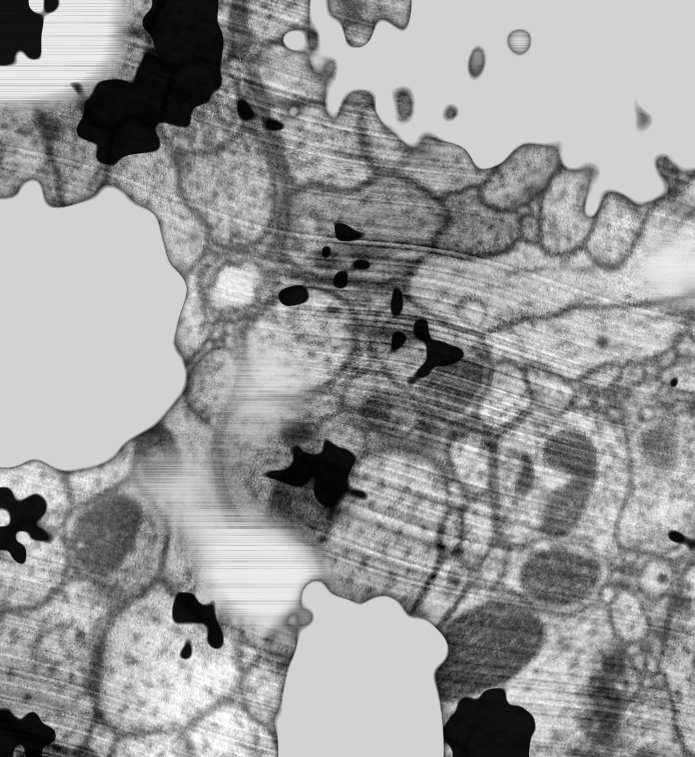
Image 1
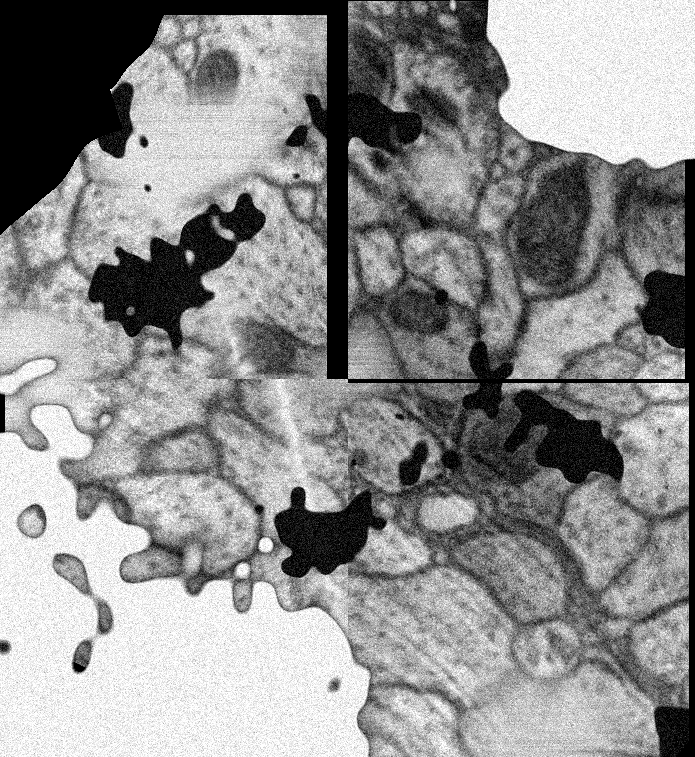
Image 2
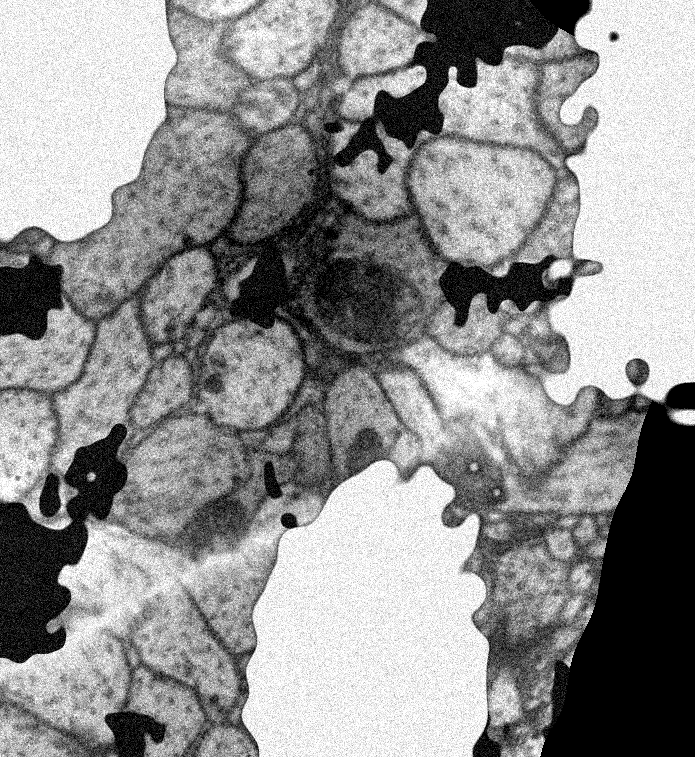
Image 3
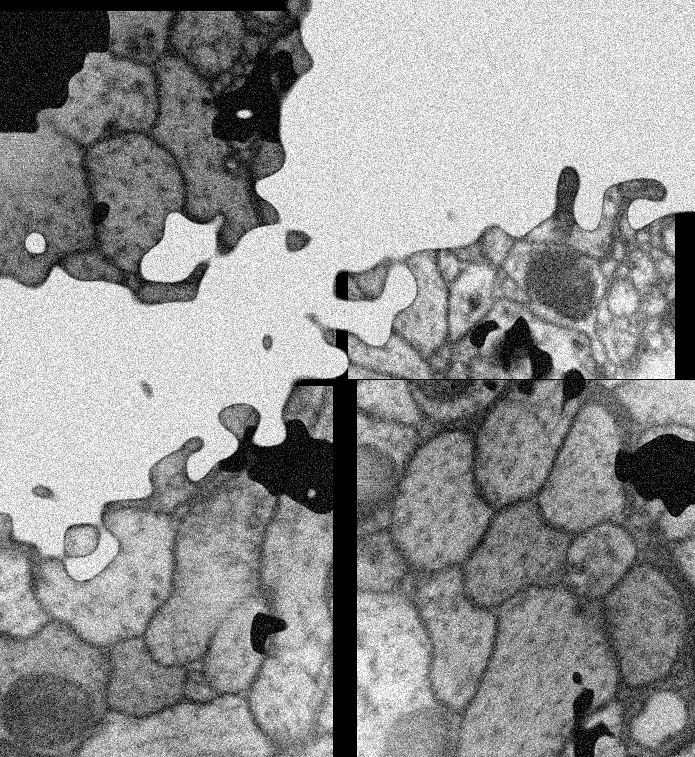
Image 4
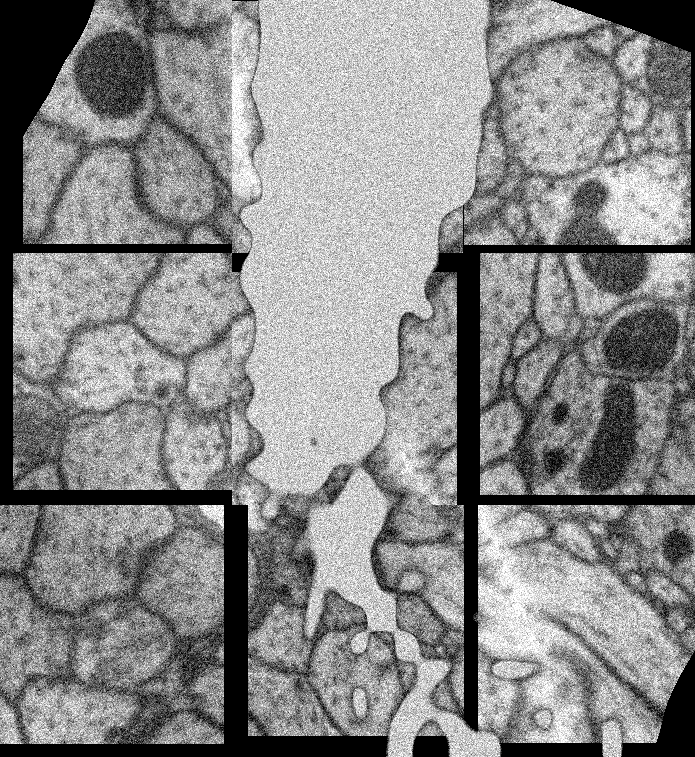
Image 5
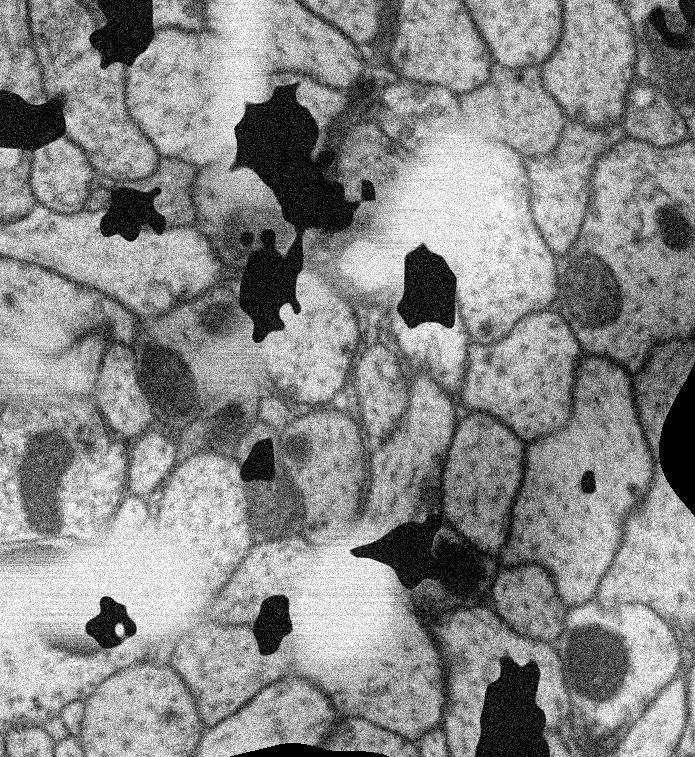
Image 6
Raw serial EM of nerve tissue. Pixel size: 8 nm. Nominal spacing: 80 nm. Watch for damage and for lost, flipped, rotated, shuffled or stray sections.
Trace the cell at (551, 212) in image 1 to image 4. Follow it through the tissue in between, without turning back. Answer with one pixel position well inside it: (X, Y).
(233, 653)

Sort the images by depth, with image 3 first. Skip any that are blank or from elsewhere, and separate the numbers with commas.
3, 2, 4, 5, 6, 1

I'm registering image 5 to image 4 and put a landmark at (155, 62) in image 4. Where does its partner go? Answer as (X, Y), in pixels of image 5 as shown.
(165, 415)

